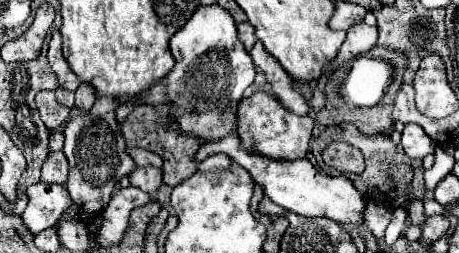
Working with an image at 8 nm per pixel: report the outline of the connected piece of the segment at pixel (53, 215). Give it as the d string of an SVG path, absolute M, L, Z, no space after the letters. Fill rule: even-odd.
M40 181L36 185L30 185L26 189L26 195L28 205L22 213L22 219L34 235L48 227L54 227L64 209L70 205L70 197L64 185L48 185Z

